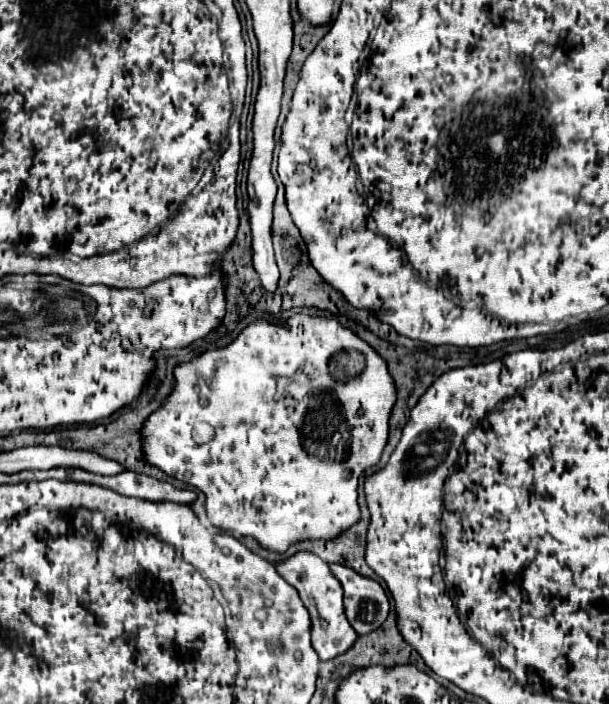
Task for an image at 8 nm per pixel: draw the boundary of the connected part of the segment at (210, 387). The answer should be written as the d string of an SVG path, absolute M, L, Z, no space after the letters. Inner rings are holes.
M304 314L292 316L284 326L274 326L268 320L256 320L250 326L246 326L238 334L238 338L232 344L228 344L226 348L204 352L204 354L192 358L190 362L180 364L174 370L174 376L176 376L176 382L174 382L174 390L172 390L168 402L162 408L158 408L154 414L150 414L148 420L144 422L144 428L142 428L144 454L150 464L158 466L168 476L174 476L190 486L196 486L204 494L214 494L214 496L210 496L210 500L206 498L208 518L214 520L216 512L232 508L232 534L236 536L236 528L242 528L242 530L246 530L246 534L240 534L240 536L252 536L260 542L260 546L274 550L274 552L282 552L288 548L288 544L298 542L298 540L336 538L342 530L346 530L348 526L352 526L360 520L358 494L356 494L358 478L362 476L362 472L366 468L378 464L378 460L380 460L380 454L382 454L382 450L386 446L386 438L388 438L388 418L390 418L390 410L392 410L394 402L396 402L396 390L394 390L394 380L388 374L384 358L380 358L376 354L376 350L372 346L368 346L364 340L360 340L352 330L342 328L334 318L322 318L322 316L310 318ZM352 350L358 350L364 356L364 370L356 378L350 378L350 380L334 378L330 374L330 362L332 362L334 354L336 352L352 352ZM210 428L212 428L210 436L196 432L196 430L210 430Z

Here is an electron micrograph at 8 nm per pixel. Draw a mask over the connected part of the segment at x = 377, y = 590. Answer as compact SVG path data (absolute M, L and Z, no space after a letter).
M330 564L330 570L344 588L344 606L350 626L354 626L358 634L376 630L390 610L384 588L376 580L356 574L348 566Z

